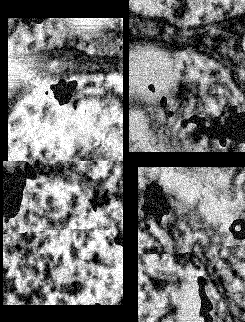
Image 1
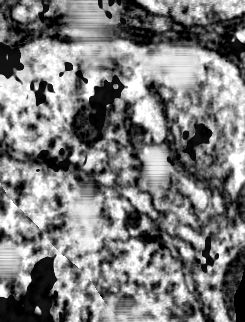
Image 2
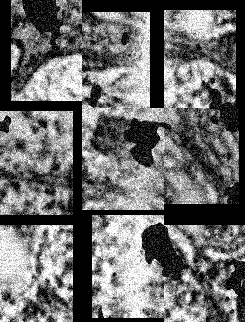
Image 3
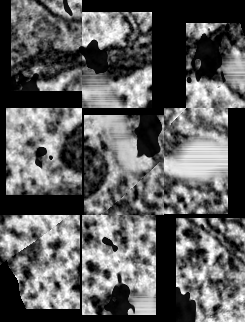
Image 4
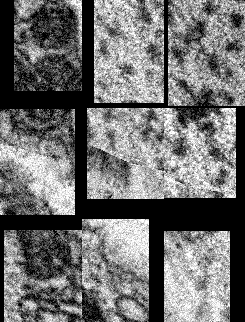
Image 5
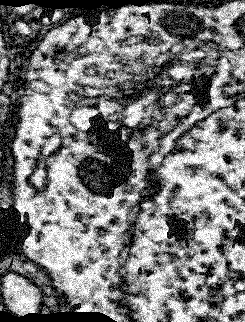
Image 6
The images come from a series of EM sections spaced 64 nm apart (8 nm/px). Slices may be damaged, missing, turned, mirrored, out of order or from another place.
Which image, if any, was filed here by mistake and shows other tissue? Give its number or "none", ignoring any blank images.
5

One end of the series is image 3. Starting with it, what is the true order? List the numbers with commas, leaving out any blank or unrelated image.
3, 6, 2, 1, 4

